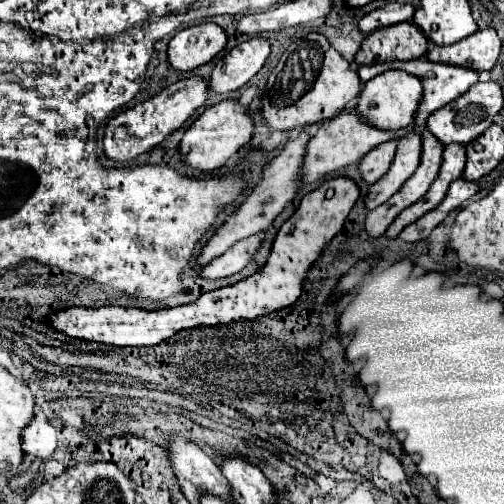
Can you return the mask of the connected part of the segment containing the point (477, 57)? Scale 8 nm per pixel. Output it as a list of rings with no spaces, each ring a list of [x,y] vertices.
[[[494,28],[478,30],[476,34],[464,38],[462,42],[450,46],[434,46],[426,56],[432,62],[458,64],[472,70],[492,70],[500,56],[500,38]]]

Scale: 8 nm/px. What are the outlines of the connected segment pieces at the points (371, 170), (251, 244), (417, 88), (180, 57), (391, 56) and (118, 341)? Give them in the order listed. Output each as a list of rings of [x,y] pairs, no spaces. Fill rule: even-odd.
[[[388,140],[386,144],[380,144],[374,150],[370,150],[360,162],[360,172],[364,180],[368,184],[380,180],[388,172],[394,156],[396,156],[396,140]]]
[[[258,232],[250,238],[244,238],[244,240],[236,242],[222,256],[214,258],[208,266],[204,266],[202,276],[216,280],[216,278],[226,278],[226,276],[232,276],[232,274],[240,272],[250,262],[252,254],[258,250],[262,240],[264,240],[264,232]]]
[[[388,70],[364,84],[356,102],[356,112],[376,128],[398,130],[414,122],[414,114],[418,112],[420,102],[422,102],[422,82],[402,70]]]
[[[204,22],[180,30],[168,44],[168,60],[176,70],[194,70],[210,62],[228,42],[222,26]]]
[[[412,22],[394,24],[368,34],[356,52],[358,64],[414,60],[428,52],[428,38]]]
[[[336,176],[326,180],[320,188],[306,194],[296,208],[296,212],[282,224],[278,236],[274,238],[272,254],[266,260],[266,266],[252,274],[246,280],[240,280],[232,286],[212,290],[202,294],[196,302],[176,308],[164,308],[146,312],[140,308],[120,308],[120,306],[104,306],[104,308],[68,308],[56,312],[50,322],[52,328],[68,334],[70,338],[92,340],[100,344],[112,346],[154,346],[162,340],[168,340],[172,334],[184,328],[194,326],[216,326],[228,324],[234,320],[252,320],[276,310],[282,310],[294,304],[302,290],[302,280],[306,278],[308,266],[320,256],[324,244],[332,240],[360,196],[358,184],[348,176]],[[328,188],[334,188],[334,196],[326,198]]]

